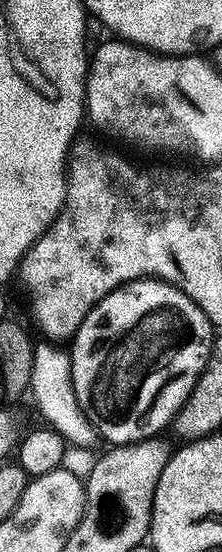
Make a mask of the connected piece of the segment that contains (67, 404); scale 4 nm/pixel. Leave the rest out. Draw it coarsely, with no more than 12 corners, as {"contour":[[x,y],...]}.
{"contour":[[34,347],[30,397],[47,427],[74,447],[97,447],[78,406],[72,357]]}

